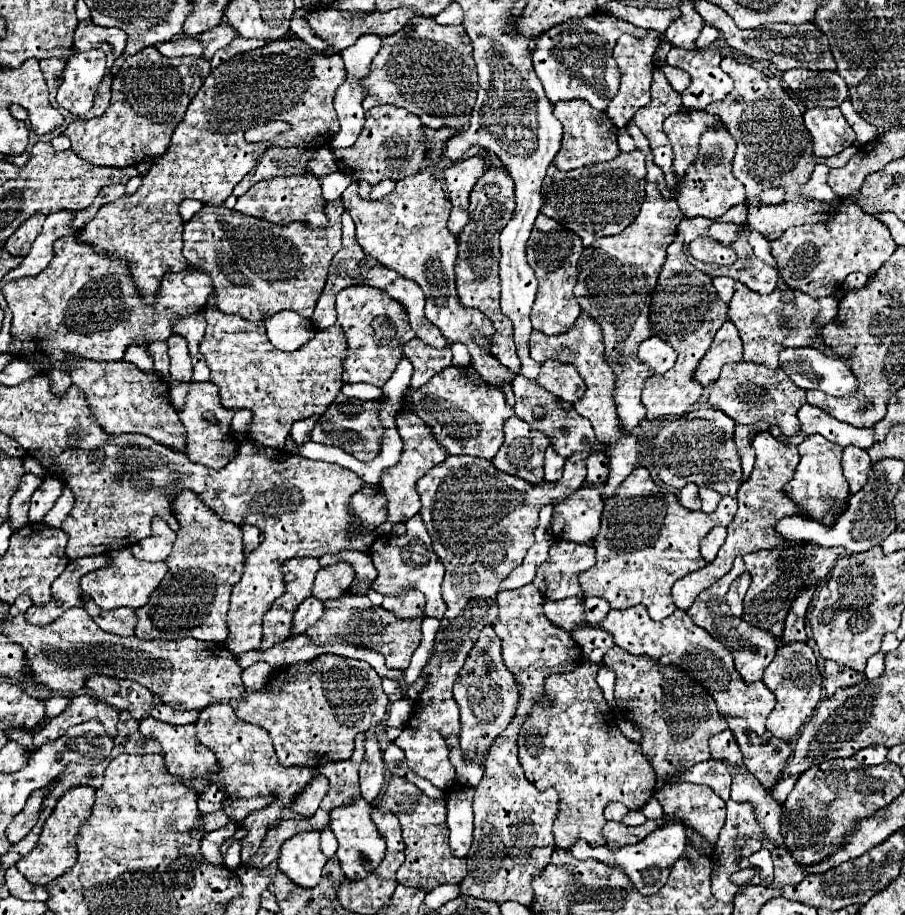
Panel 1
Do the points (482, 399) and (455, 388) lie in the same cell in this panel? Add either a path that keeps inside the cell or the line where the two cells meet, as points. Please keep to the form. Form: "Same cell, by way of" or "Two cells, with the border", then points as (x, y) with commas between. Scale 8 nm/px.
Same cell, by way of (474, 396)

